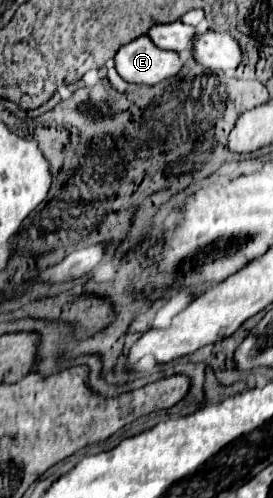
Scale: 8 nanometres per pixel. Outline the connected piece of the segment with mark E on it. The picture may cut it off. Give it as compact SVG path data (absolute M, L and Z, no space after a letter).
M148 36L122 46L114 56L118 74L140 86L154 86L170 76L176 76L182 68L182 60L176 52L158 48Z

